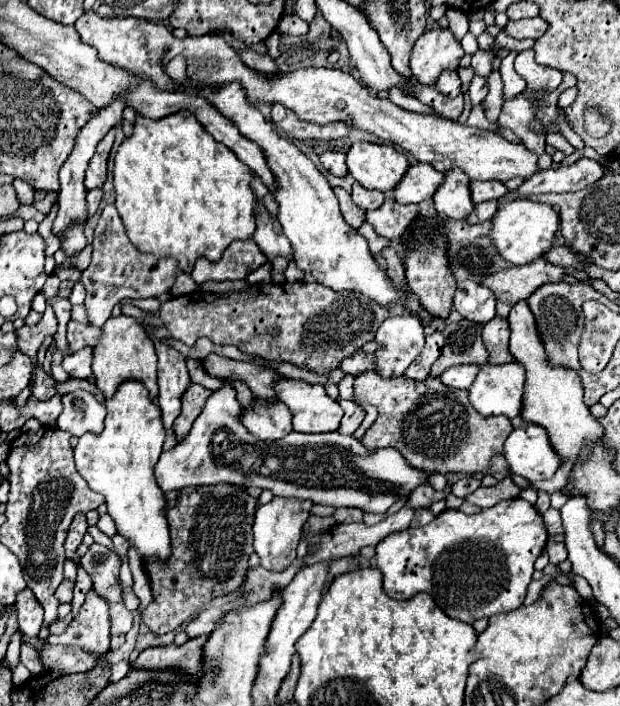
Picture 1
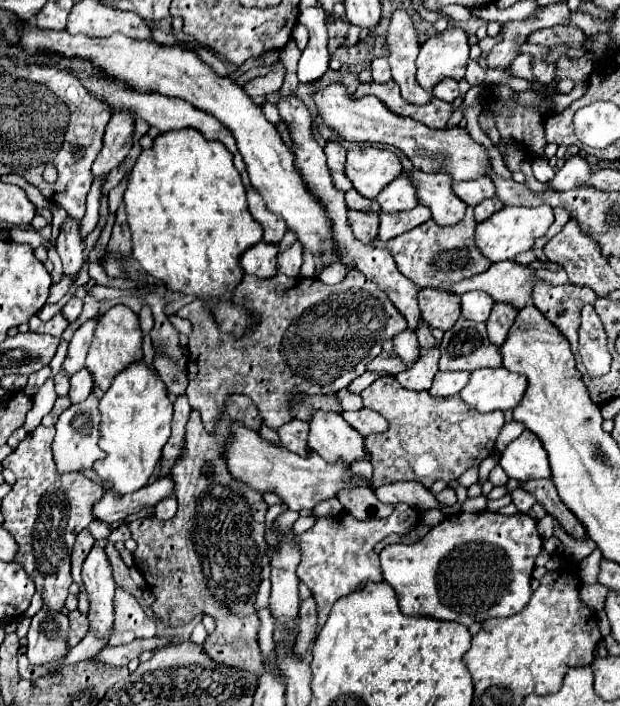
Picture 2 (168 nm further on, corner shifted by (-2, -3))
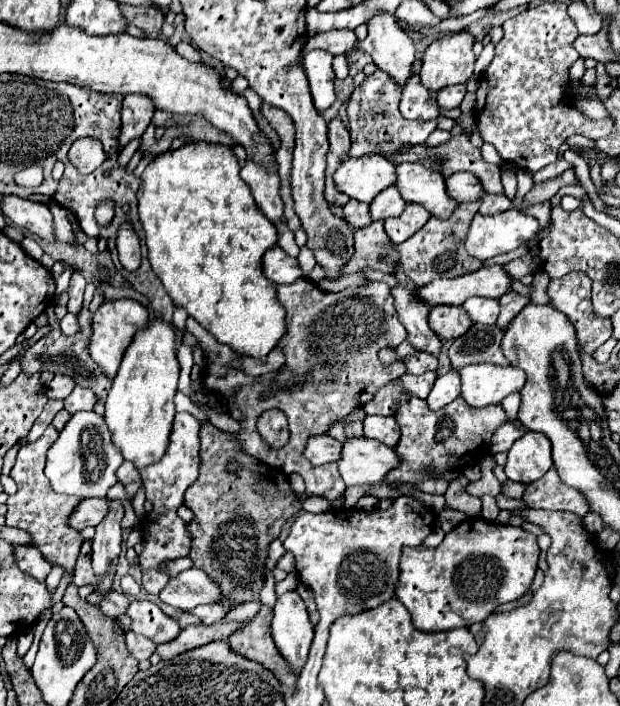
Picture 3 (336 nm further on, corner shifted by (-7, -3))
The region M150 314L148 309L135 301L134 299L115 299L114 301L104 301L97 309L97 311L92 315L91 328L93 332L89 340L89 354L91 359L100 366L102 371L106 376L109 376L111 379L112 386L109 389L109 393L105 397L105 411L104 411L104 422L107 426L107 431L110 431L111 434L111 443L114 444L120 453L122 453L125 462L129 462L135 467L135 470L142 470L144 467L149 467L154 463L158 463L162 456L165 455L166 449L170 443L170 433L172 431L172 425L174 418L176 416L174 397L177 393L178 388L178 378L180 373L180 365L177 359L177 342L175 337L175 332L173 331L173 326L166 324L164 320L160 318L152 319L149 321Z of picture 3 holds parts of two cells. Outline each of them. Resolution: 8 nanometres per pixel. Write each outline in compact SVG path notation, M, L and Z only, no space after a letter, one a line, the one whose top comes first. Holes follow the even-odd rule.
M115 299L104 301L92 315L91 328L93 332L89 340L89 354L91 359L100 366L111 380L116 378L120 362L130 347L138 331L147 328L150 314L148 309L134 299Z
M156 317L148 322L147 328L136 333L120 362L116 378L111 380L112 386L104 400L103 419L107 431L110 431L111 443L122 453L125 462L131 463L135 470L142 470L144 467L158 463L169 446L170 433L176 416L174 397L177 393L181 369L176 355L177 342L173 326Z

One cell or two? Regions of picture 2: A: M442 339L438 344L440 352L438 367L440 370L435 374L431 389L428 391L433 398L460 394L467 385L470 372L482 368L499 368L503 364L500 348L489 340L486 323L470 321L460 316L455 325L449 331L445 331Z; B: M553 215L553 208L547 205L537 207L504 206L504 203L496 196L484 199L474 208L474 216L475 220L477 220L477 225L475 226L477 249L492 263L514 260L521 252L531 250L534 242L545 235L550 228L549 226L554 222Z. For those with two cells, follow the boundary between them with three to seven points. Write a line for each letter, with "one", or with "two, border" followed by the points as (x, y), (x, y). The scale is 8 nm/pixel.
A: two, border (439, 370), (464, 370), (469, 372)
B: two, border (504, 206), (490, 215), (477, 223)

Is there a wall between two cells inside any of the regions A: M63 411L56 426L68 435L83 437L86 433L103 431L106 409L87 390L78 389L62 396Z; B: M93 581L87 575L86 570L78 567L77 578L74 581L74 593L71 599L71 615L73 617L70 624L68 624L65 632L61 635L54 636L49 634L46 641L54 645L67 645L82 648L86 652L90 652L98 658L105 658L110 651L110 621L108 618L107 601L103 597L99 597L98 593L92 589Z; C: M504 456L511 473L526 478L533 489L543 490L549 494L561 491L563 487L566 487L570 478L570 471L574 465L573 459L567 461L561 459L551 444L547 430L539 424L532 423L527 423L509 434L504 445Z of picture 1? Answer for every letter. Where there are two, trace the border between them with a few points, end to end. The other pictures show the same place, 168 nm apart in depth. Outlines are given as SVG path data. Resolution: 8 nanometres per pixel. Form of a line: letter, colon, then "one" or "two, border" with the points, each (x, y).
A: one
B: two, border (92, 589), (85, 596), (82, 606), (73, 618)
C: two, border (564, 461), (551, 477), (530, 482)

